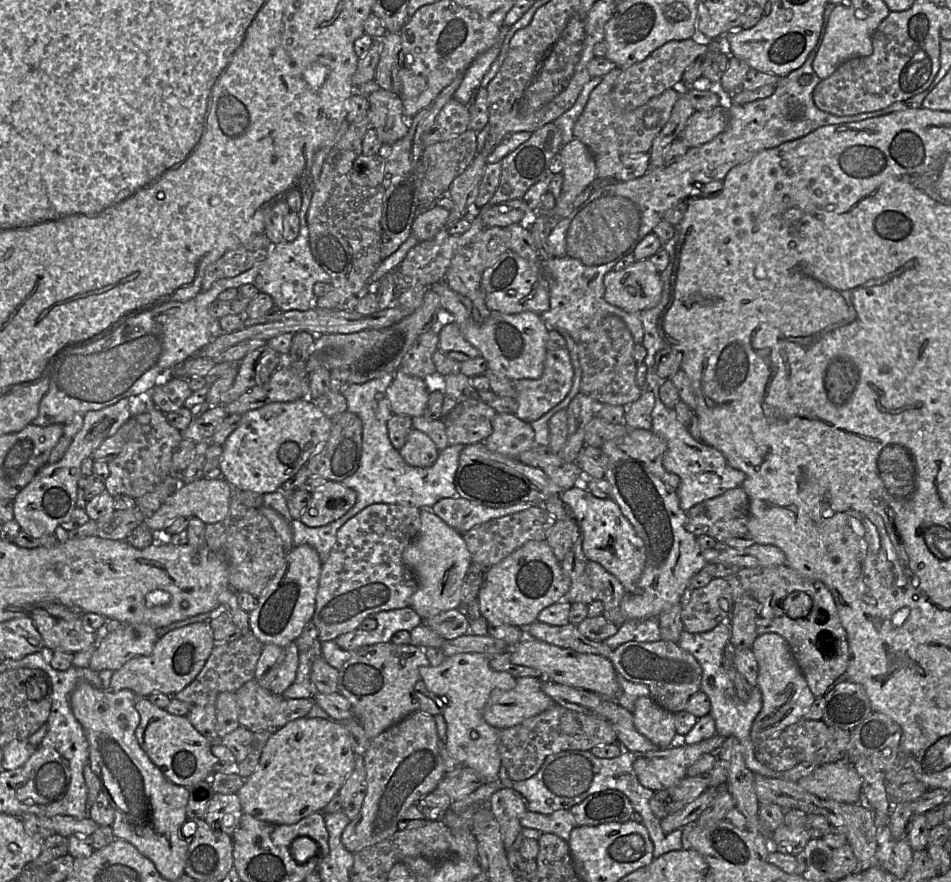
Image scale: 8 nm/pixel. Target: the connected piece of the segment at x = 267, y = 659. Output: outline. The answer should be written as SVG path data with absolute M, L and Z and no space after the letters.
M296 641L285 646L264 645L254 679L270 692L282 695L295 680L299 664L298 654Z

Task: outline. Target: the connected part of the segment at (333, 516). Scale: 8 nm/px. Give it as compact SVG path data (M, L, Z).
M327 480L311 493L299 520L308 527L327 525L346 514L355 504L356 492L341 482Z

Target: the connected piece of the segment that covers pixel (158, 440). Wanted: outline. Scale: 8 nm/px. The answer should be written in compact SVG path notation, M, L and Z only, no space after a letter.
M148 401L148 409L136 415L136 425L131 431L131 439L122 451L108 463L110 474L105 480L106 491L112 496L127 495L140 498L153 491L172 473L172 454L183 440L179 430L171 426L166 415Z

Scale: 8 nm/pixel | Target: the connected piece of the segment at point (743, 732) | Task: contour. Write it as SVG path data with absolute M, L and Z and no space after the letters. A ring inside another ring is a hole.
M721 622L712 630L703 633L690 633L683 630L677 643L683 650L690 653L698 661L702 668L700 691L705 693L711 704L710 715L716 724L716 734L724 738L736 737L742 746L742 754L748 769L754 774L760 774L768 778L783 778L784 772L775 771L759 762L755 757L755 743L751 739L750 732L756 716L762 709L762 694L758 687L754 687L750 698L743 702L739 699L733 681L726 670L726 650L730 644L730 626L728 622Z

